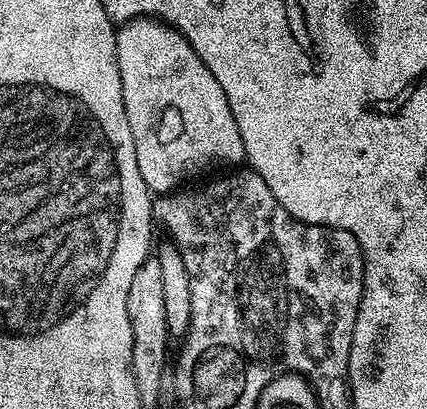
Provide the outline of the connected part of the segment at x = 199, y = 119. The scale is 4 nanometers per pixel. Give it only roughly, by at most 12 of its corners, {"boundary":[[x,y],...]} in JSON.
{"boundary":[[173,26],[116,31],[138,172],[171,194],[244,141]]}

